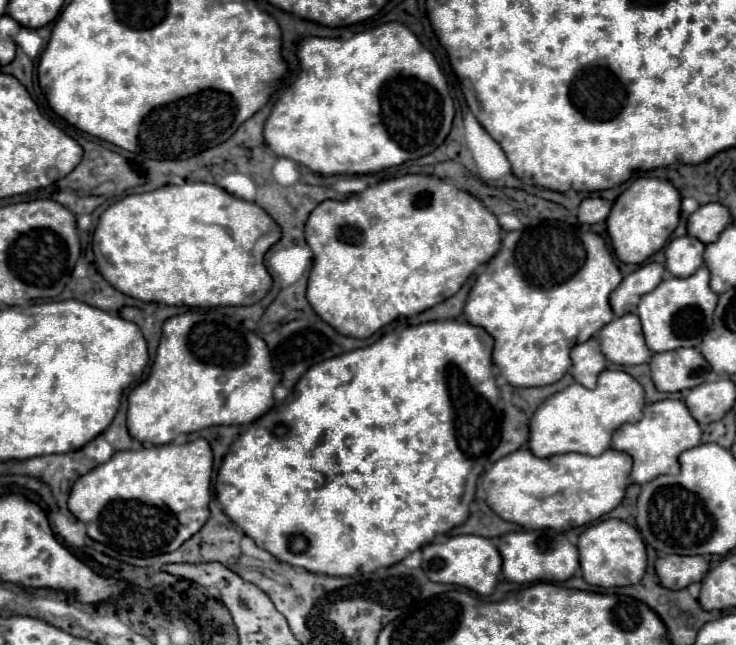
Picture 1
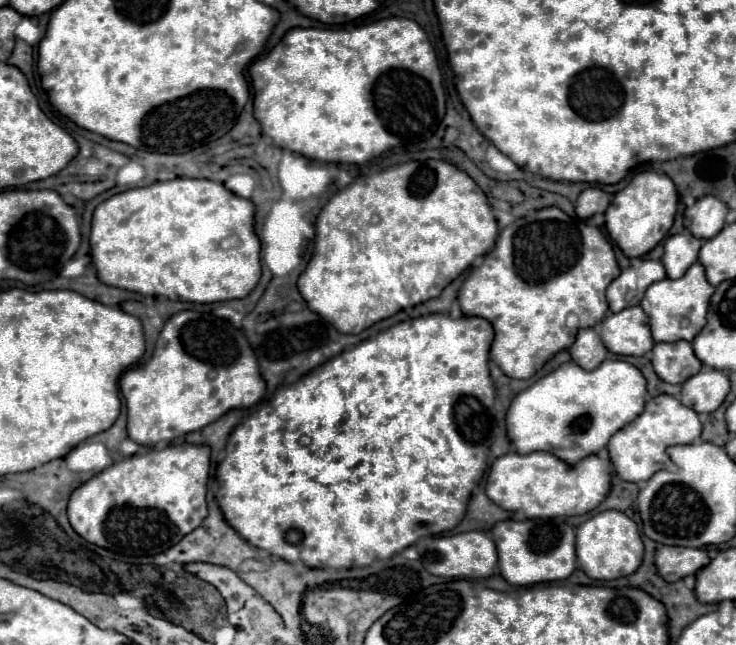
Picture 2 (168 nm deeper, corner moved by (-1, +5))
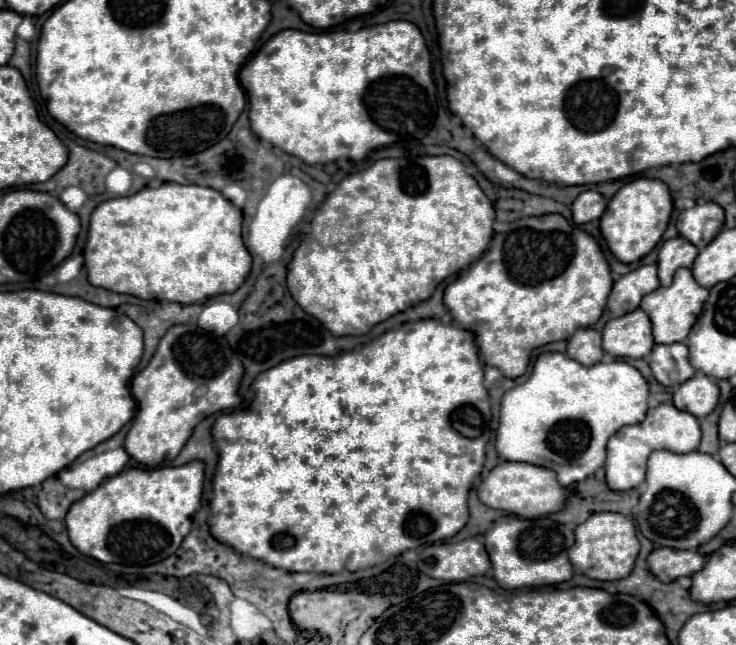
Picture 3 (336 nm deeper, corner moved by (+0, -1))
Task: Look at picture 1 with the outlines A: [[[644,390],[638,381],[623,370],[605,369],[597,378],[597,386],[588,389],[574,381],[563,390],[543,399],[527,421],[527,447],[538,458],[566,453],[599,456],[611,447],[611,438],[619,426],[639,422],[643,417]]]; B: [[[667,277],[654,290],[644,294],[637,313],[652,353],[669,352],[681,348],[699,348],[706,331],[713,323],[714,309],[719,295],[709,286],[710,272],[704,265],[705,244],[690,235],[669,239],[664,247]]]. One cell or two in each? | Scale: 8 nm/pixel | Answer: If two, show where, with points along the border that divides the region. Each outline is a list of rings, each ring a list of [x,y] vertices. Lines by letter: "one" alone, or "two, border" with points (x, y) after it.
A: one
B: two, border (703, 265), (687, 277), (675, 277), (668, 274)

